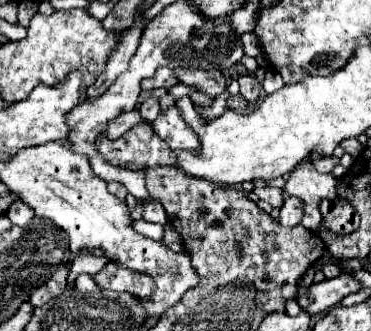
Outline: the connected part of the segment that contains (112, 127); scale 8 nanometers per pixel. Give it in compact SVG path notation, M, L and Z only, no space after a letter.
M129 112L127 114L123 114L123 116L117 116L115 120L111 120L111 124L107 126L107 130L105 130L105 134L107 134L107 138L111 140L115 140L117 136L121 136L125 130L129 130L133 126L133 122L131 122L131 118L129 118Z

